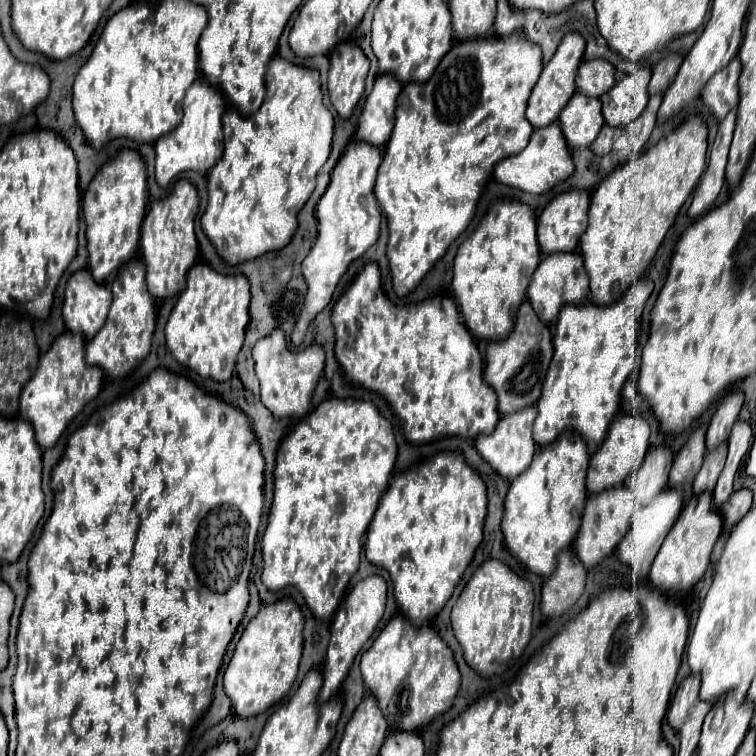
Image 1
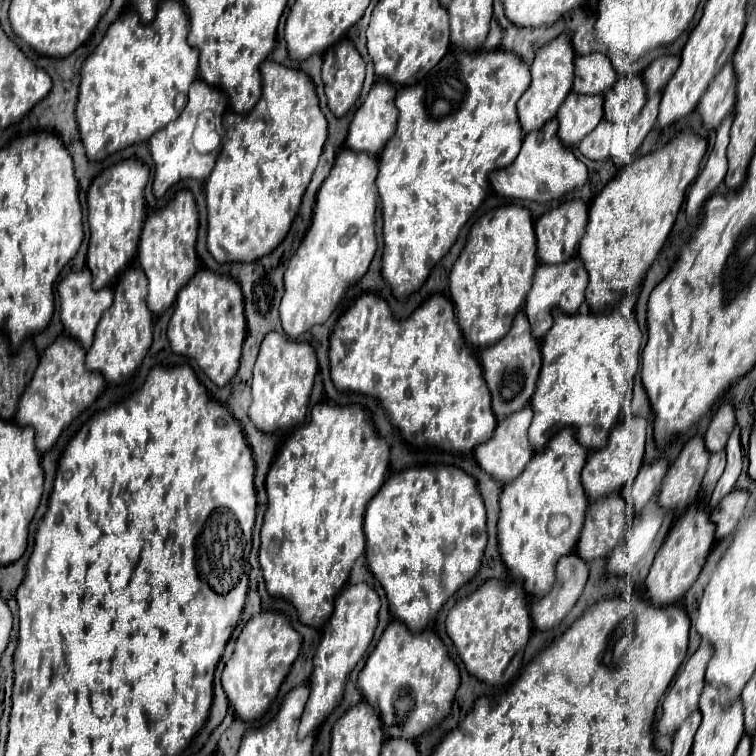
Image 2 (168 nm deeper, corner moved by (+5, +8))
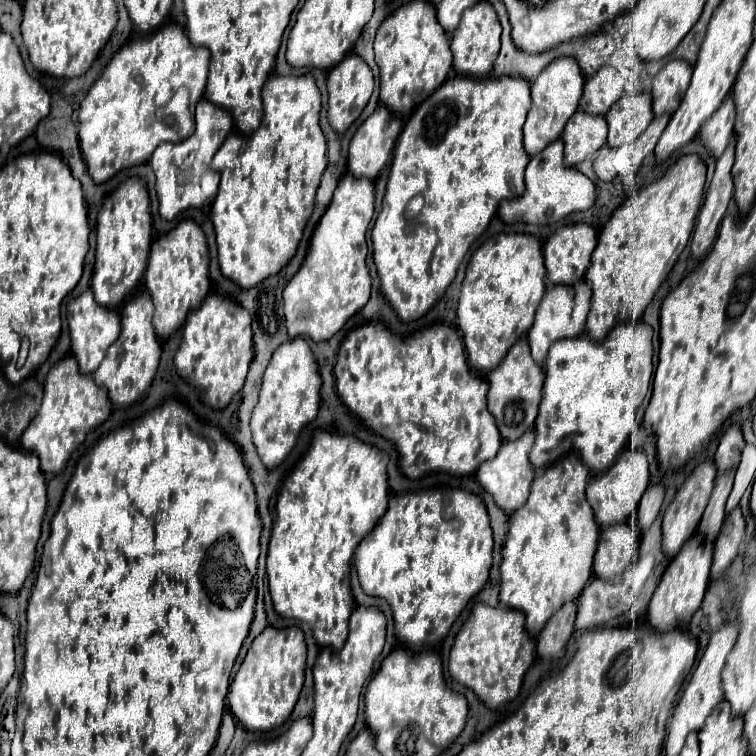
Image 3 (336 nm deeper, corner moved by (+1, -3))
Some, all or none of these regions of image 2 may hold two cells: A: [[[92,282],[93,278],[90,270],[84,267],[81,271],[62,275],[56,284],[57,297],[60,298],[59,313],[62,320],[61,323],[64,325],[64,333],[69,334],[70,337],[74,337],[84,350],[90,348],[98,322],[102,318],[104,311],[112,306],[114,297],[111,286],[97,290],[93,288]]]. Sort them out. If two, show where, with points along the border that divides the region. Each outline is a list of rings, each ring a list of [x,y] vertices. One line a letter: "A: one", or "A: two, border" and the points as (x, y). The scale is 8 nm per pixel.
A: one

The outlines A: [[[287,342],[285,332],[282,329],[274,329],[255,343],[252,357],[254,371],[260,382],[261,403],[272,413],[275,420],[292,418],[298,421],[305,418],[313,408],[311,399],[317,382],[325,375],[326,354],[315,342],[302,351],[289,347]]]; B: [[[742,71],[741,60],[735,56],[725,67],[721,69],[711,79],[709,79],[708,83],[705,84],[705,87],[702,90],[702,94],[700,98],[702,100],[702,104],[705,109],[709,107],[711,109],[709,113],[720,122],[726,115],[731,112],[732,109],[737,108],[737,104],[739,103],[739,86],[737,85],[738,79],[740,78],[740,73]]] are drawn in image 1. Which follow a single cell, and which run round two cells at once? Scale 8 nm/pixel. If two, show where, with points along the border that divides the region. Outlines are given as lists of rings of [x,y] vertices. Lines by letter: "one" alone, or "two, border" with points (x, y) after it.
A: one
B: one

